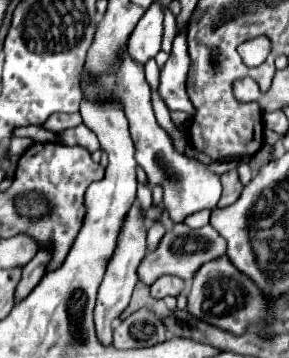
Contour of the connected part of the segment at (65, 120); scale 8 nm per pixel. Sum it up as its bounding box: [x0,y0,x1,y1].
[46,114,82,132]

